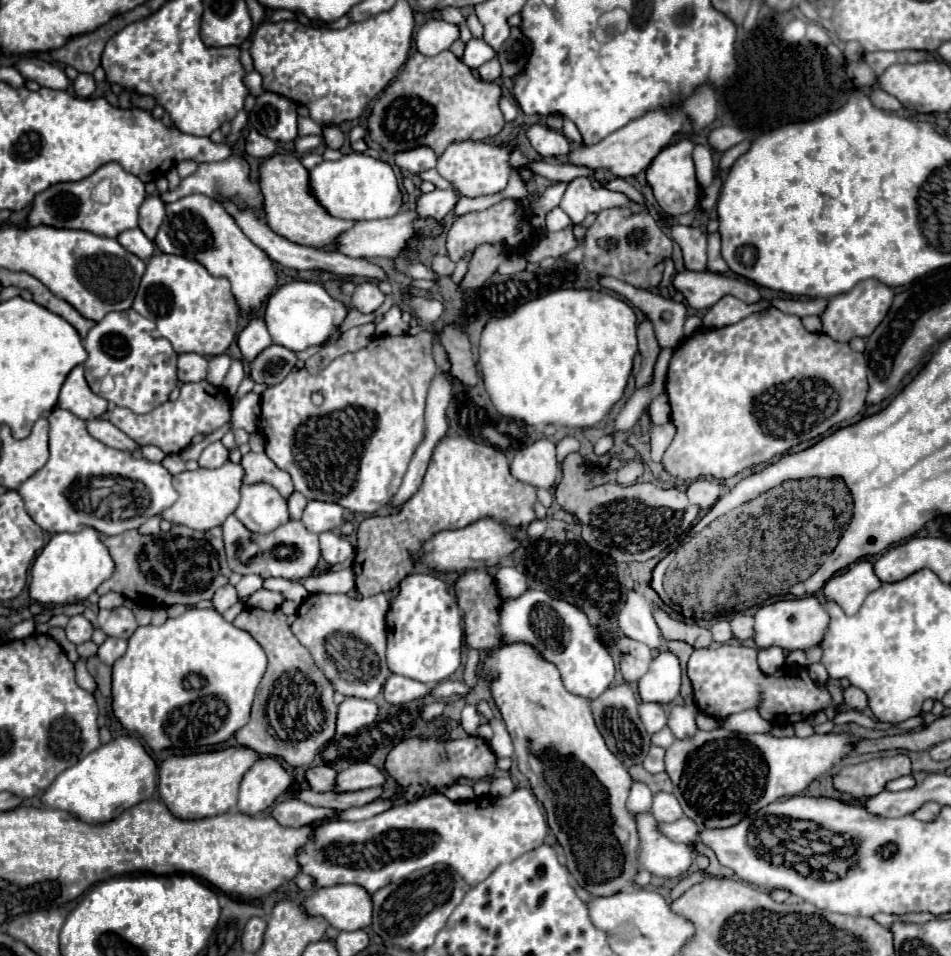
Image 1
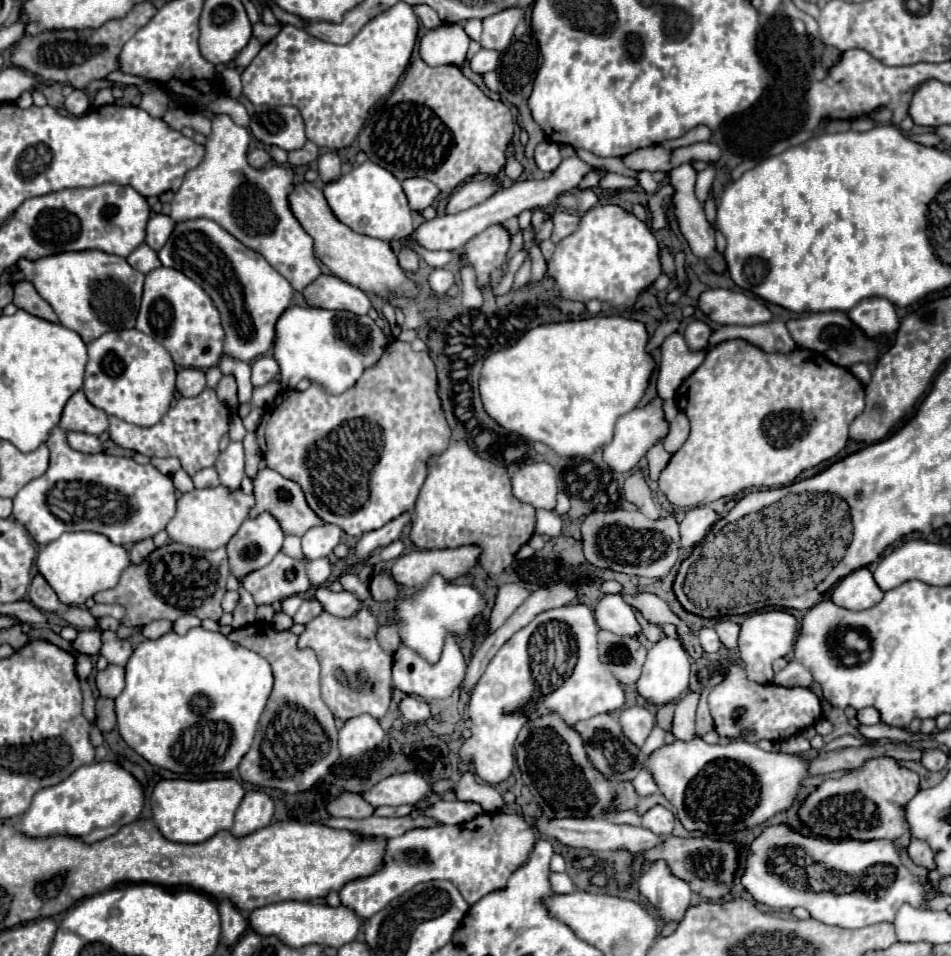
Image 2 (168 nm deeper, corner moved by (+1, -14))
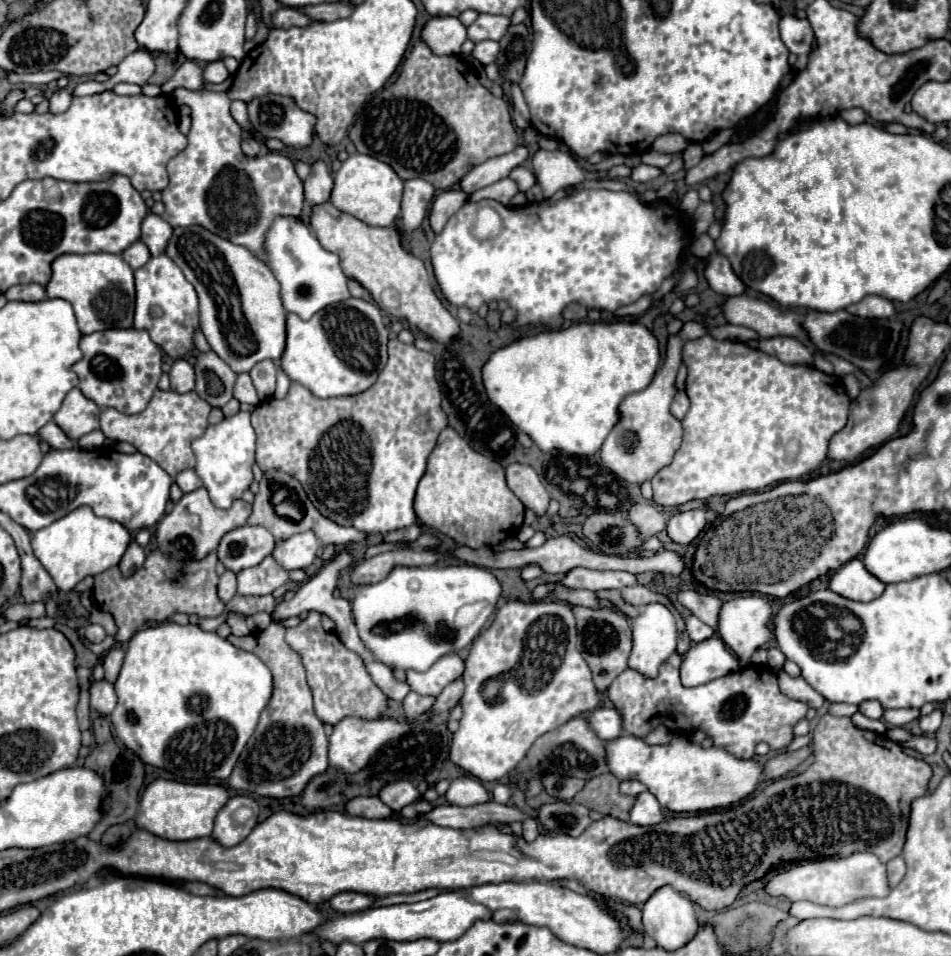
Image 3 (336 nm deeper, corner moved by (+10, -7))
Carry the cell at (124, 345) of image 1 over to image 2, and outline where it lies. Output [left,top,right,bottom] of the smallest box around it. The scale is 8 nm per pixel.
[83,330,175,426]

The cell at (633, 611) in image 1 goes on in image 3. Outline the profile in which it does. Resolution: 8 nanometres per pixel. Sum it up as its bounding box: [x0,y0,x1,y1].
[550,587,602,609]

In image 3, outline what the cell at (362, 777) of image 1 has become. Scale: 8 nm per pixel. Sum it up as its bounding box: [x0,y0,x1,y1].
[378,779,420,811]

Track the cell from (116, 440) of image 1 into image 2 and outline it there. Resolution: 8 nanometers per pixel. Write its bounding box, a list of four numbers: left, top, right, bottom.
[67,432,103,454]

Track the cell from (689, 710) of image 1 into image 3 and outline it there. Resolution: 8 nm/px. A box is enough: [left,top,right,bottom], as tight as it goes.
[680,637,738,687]

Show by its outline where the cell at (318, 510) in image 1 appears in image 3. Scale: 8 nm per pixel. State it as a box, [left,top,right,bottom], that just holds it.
[272,531,322,571]

